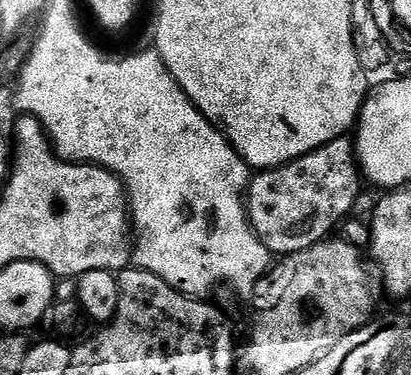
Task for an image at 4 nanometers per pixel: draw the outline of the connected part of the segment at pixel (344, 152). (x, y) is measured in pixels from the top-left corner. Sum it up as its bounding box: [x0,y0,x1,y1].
[245,138,363,256]

